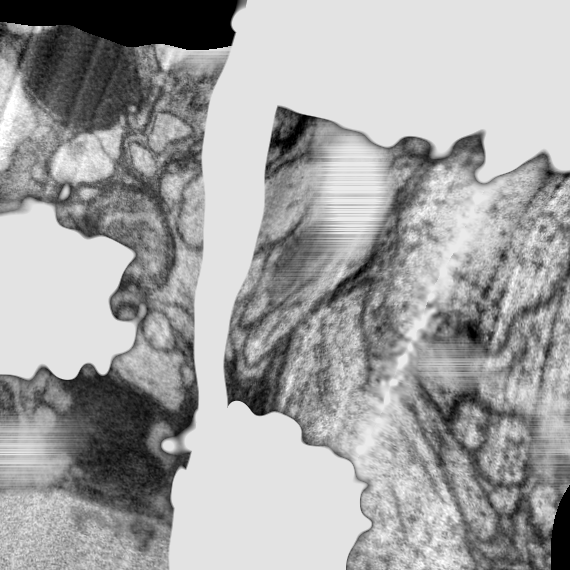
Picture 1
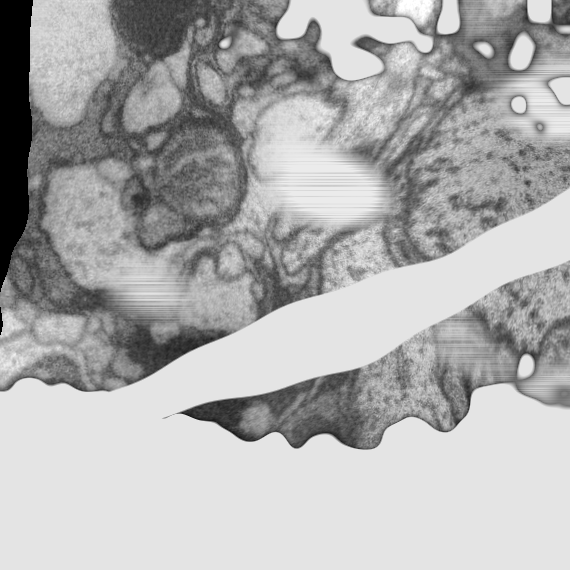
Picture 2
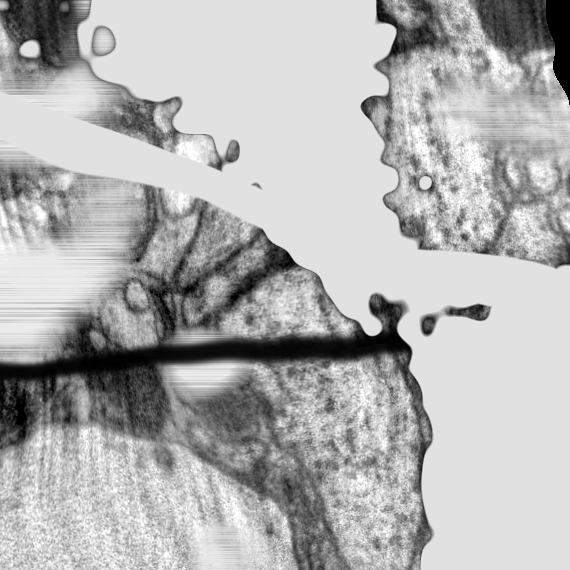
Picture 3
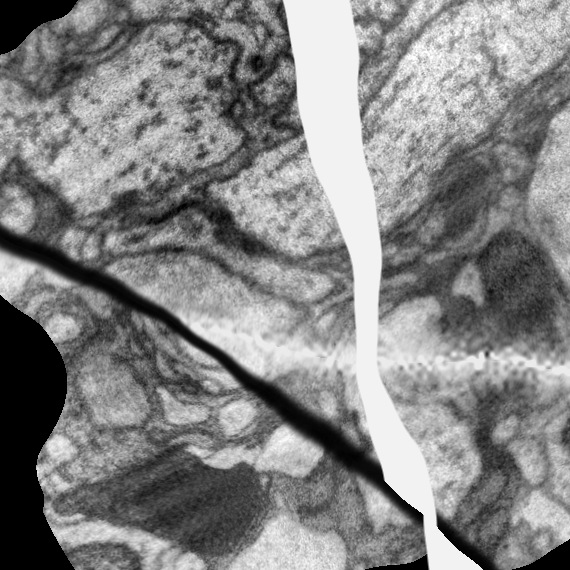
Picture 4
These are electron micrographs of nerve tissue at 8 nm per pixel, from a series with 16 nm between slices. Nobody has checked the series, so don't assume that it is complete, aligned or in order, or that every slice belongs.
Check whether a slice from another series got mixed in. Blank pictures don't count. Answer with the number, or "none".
none

